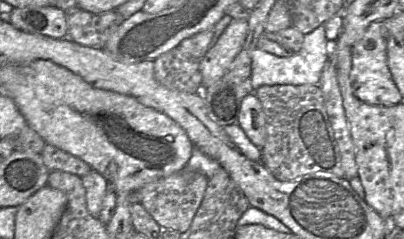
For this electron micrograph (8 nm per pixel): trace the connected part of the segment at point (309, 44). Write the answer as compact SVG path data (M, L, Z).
M325 23L304 35L300 51L280 57L255 48L251 54L251 82L253 90L264 85L318 85L326 63L331 58L332 43L326 38Z

